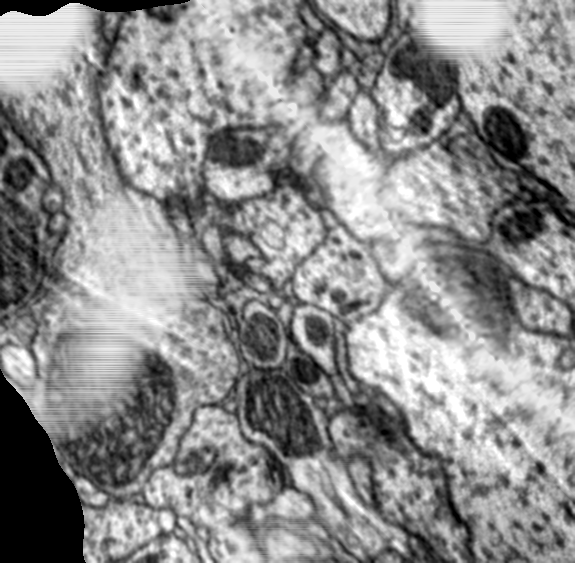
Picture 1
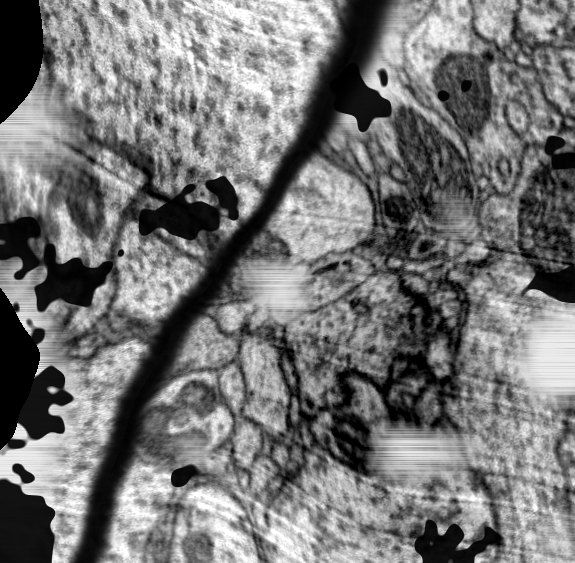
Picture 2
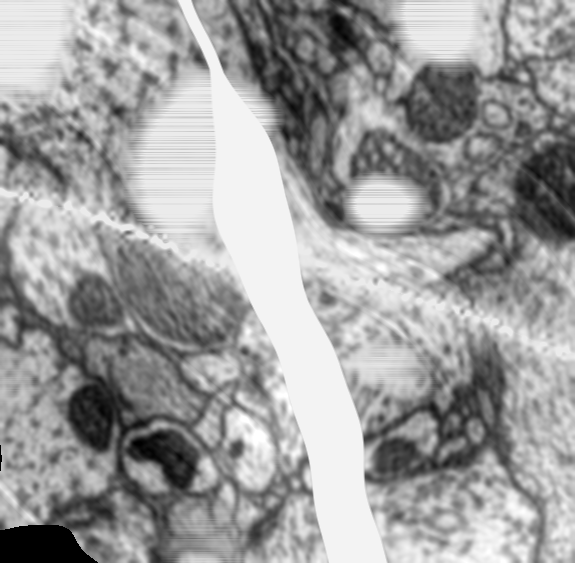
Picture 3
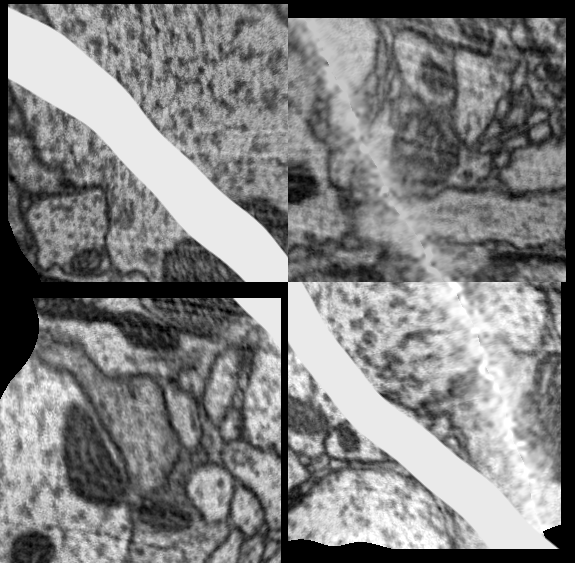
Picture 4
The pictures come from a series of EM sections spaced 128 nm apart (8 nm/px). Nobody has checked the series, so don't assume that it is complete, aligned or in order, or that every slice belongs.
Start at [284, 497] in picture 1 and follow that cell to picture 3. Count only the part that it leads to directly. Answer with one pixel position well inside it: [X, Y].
[379, 55]

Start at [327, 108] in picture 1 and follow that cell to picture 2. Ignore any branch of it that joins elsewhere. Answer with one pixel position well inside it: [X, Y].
[246, 441]

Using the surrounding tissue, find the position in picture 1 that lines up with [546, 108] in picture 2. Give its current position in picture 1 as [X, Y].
[152, 491]

